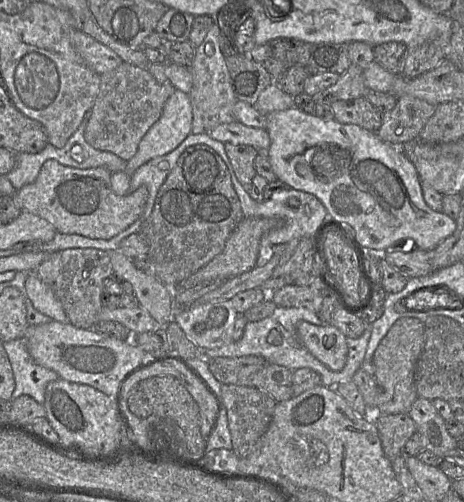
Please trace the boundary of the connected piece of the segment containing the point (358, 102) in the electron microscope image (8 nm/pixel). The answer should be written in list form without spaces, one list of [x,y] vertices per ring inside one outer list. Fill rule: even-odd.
[[[366,98],[338,100],[331,104],[334,119],[342,124],[355,124],[377,133],[382,124],[382,113]]]

